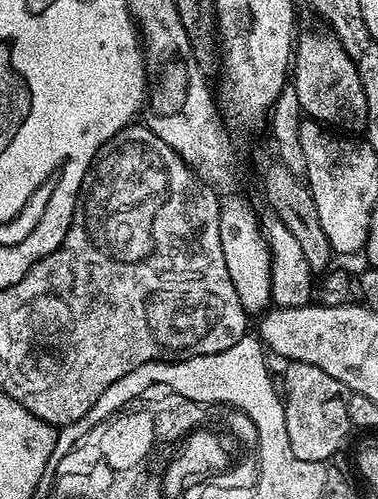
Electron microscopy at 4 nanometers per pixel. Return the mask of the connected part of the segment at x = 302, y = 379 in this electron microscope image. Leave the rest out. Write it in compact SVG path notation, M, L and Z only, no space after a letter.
M290 362L287 367L284 405L292 452L296 452L300 460L329 463L352 432L347 388L336 376L328 376L324 368L316 368L316 364Z

